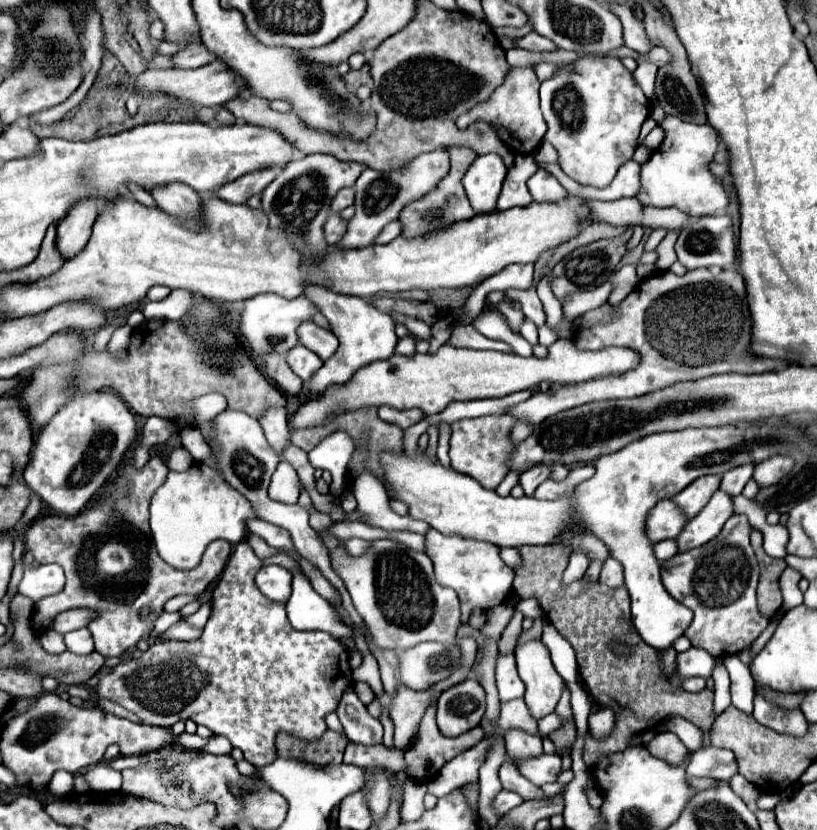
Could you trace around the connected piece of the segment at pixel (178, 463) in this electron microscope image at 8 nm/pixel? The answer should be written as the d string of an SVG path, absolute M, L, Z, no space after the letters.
M179 447L173 450L169 460L167 460L167 464L169 464L169 470L183 472L183 470L187 470L193 464L193 458L191 458L191 454L185 448Z

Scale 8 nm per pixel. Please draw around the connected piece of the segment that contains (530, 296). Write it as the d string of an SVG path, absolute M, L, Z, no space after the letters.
M507 290L507 296L511 300L519 300L521 306L523 306L523 314L535 322L535 326L543 326L545 324L545 312L543 312L543 304L537 296L535 290L525 290L525 292L519 292L519 290Z

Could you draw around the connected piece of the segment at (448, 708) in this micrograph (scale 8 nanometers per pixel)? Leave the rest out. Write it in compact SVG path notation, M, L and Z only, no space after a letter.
M473 678L445 690L437 702L437 726L443 736L459 736L475 728L485 714L485 690Z

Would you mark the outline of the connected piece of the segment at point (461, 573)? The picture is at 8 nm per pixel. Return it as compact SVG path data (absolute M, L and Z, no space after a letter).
M429 530L425 534L425 552L433 560L435 576L441 586L455 588L461 600L461 622L467 624L469 616L475 608L491 610L493 606L505 604L513 594L513 578L515 572L501 560L499 548L489 542L477 542L461 536L443 536L437 530Z

